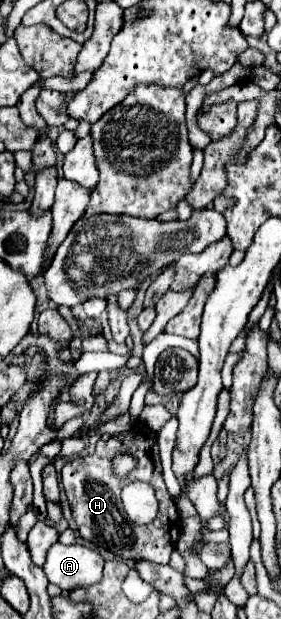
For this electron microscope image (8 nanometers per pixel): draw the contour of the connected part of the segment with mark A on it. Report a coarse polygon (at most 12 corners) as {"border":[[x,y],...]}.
{"border":[[55,542],[43,572],[63,592],[93,586],[103,556]]}

